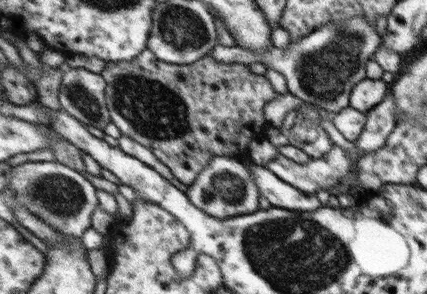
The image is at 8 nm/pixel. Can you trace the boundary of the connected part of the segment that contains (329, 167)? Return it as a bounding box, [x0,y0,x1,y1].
[265,145,355,194]

